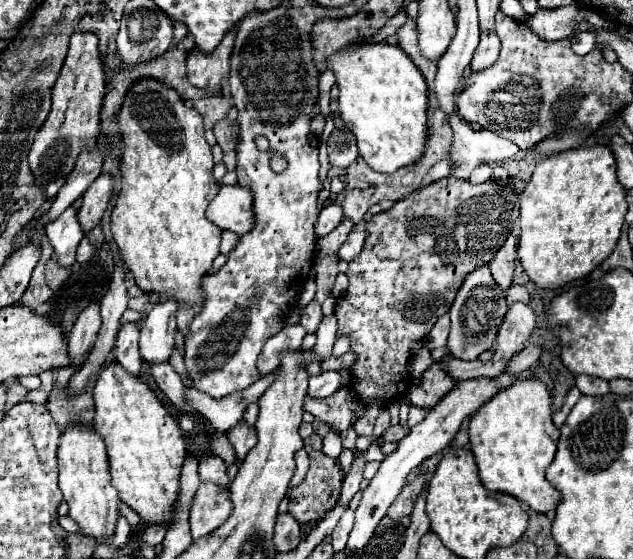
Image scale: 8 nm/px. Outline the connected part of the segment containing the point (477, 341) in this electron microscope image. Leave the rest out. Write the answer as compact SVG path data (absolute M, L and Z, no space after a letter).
M485 265L475 269L475 273L471 273L467 281L463 281L463 287L455 297L455 303L449 309L449 317L451 317L451 335L447 341L449 355L463 361L475 361L483 351L493 349L507 307L509 305L505 301L505 291L499 289L499 285L495 285L489 267Z

